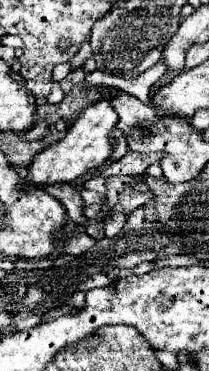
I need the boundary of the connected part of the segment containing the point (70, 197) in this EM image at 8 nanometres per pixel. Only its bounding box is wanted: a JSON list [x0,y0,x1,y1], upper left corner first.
[45,184,85,226]

